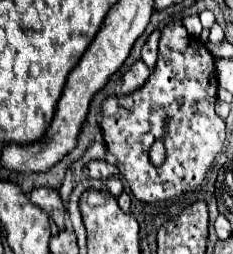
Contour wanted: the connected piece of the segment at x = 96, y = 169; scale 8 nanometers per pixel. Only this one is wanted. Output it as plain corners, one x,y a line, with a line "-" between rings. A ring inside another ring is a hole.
91,161
85,165
85,173
93,179
101,179
101,181
107,181
109,177
117,175
117,169
113,165
109,165
107,161

